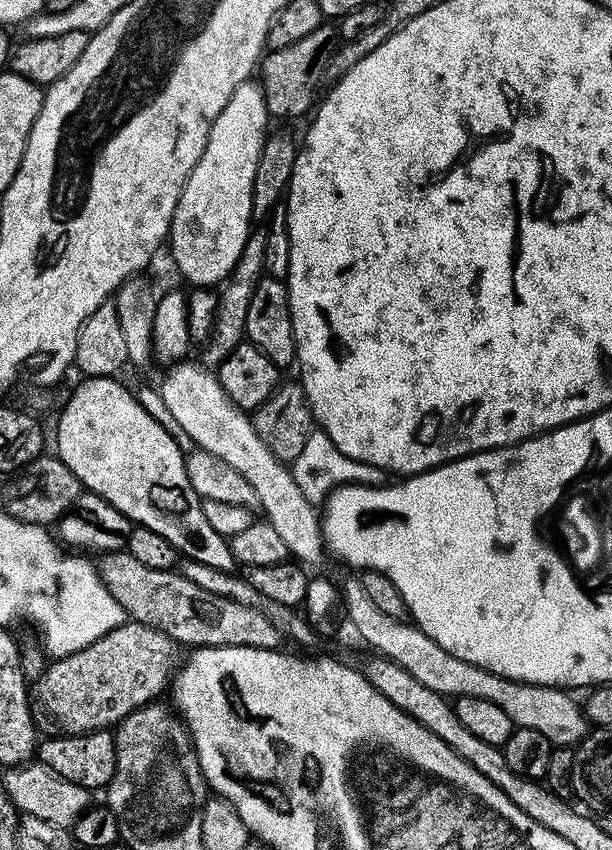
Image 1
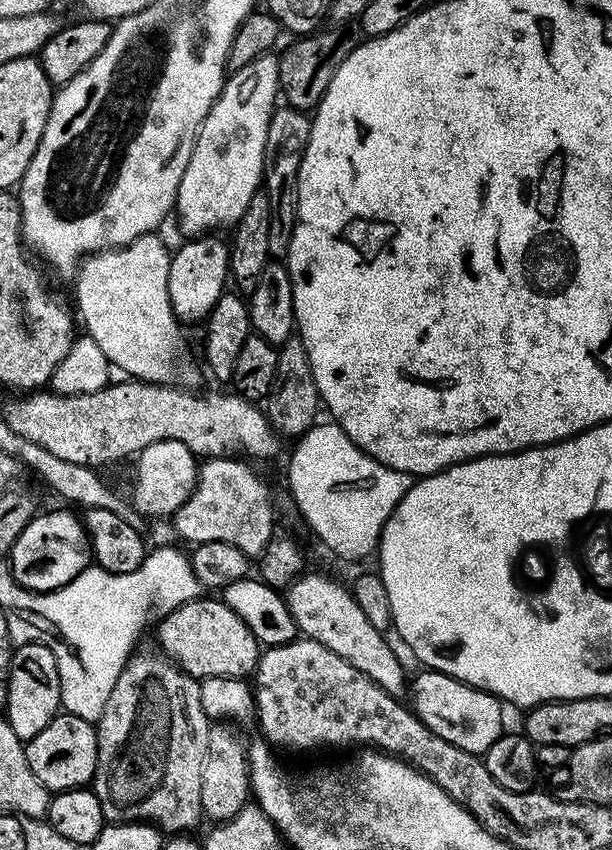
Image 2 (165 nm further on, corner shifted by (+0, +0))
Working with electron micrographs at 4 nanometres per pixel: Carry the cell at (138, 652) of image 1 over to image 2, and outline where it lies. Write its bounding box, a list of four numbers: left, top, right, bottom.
[157,598,262,681]

